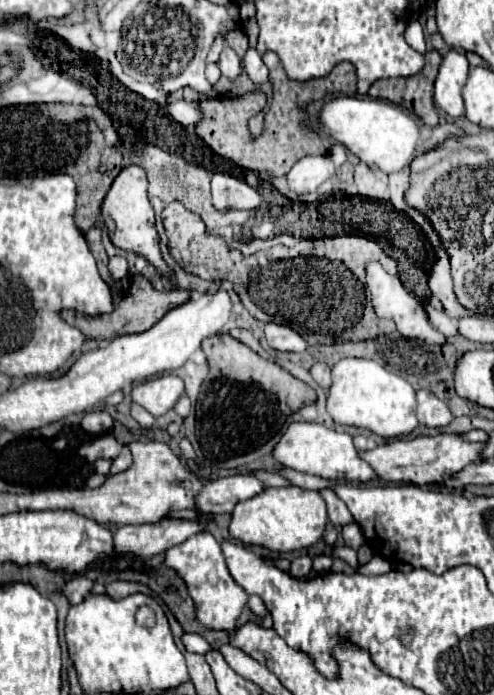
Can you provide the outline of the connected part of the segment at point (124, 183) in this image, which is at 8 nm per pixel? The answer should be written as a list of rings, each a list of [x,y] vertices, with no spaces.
[[[139,166],[123,168],[103,200],[101,216],[103,216],[105,226],[109,230],[109,238],[117,248],[131,250],[131,252],[147,258],[161,276],[173,278],[173,270],[167,266],[167,262],[161,256],[159,234],[155,230],[155,212],[153,212],[153,206],[147,198],[147,186],[149,184],[147,184],[147,176],[145,176],[143,168],[139,168]]]

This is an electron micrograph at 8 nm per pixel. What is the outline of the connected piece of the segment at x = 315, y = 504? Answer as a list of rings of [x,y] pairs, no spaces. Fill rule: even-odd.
[[[297,486],[265,488],[257,496],[239,502],[233,510],[229,532],[235,540],[253,546],[265,546],[275,552],[295,552],[319,542],[327,524],[327,506],[319,492]]]

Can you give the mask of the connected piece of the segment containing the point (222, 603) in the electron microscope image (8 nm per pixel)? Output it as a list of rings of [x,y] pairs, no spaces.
[[[209,532],[195,534],[183,544],[169,548],[165,564],[177,570],[179,576],[183,576],[187,590],[197,606],[197,618],[201,624],[205,624],[207,628],[227,630],[227,632],[237,626],[237,618],[243,606],[247,604],[247,592],[231,578],[225,566],[225,558],[221,554],[221,546]]]

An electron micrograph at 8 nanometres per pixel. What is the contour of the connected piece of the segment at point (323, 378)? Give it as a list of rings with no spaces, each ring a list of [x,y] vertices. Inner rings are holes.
[[[325,362],[313,364],[311,366],[311,376],[323,390],[329,390],[329,386],[331,386],[331,368]]]

